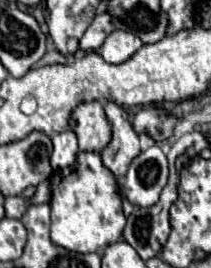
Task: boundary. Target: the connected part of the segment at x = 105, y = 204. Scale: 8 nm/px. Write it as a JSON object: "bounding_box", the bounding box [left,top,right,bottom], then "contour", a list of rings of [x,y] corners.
{"bounding_box":[50,152,126,252],"contour":[[[78,152],[76,162],[60,176],[50,178],[52,190],[52,242],[74,252],[102,252],[122,238],[126,216],[122,212],[120,184],[96,152]]]}

